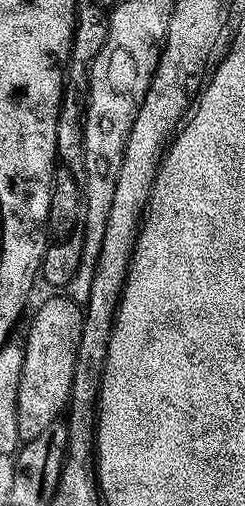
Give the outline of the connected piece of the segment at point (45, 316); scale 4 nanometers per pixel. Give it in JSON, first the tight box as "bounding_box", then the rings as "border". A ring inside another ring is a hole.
{"bounding_box":[18,296,86,442],"border":[[[52,296],[56,297],[37,307],[28,325],[28,334],[22,338],[24,362],[22,379],[18,383],[18,435],[21,442],[38,439],[38,435],[42,435],[50,423],[61,420],[70,405],[72,380],[76,374],[76,354],[80,351],[86,313],[71,297]]]}

